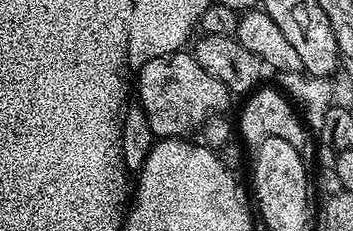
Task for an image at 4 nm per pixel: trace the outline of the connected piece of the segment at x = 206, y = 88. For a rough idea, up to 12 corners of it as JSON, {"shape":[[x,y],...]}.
{"shape":[[190,52],[146,61],[138,105],[156,138],[199,131],[233,101]]}

